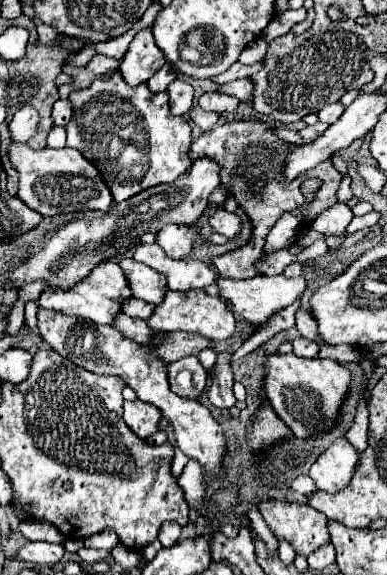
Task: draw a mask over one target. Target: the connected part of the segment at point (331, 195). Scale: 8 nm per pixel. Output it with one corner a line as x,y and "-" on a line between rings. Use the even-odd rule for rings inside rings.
231,121
231,123
225,123
221,127
215,127
215,129
203,133
199,139
193,141
191,151
189,151
191,161
207,157
207,159
213,159
221,167
219,169
221,183
229,187
229,195
249,215
251,225
253,225
251,239
241,249
213,257
211,265
219,275
225,275
229,279
253,279
255,275
259,275
255,263
263,257
265,237
285,213
305,209
303,223
301,223
301,229
303,229
321,211
325,211
337,203
337,189
341,185
343,175
331,165
331,161
327,159
327,161
319,163
317,167
309,169
307,173
301,173
299,179
287,181
283,175
287,153
289,153
289,143
275,135
275,125
265,123
265,121
-
307,177
319,177
323,181
323,187
315,193
313,201
305,201
305,197
299,191
299,185

